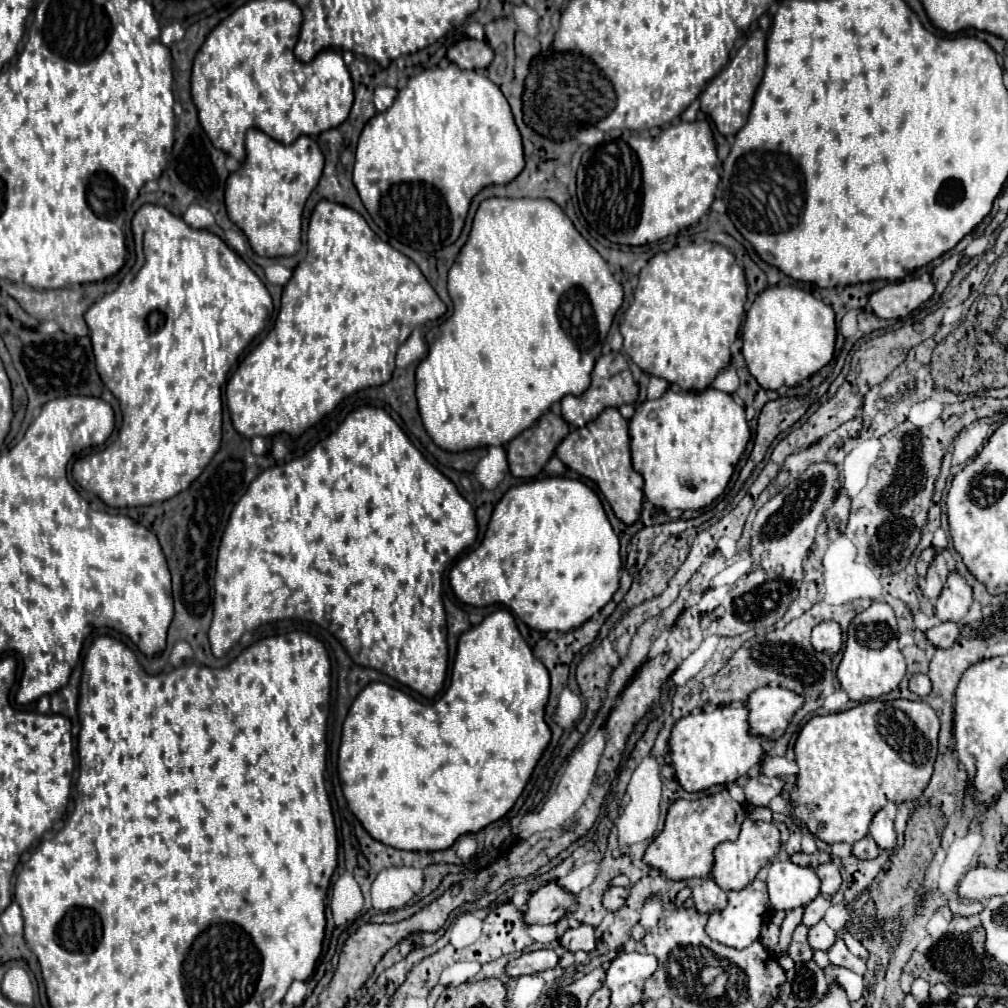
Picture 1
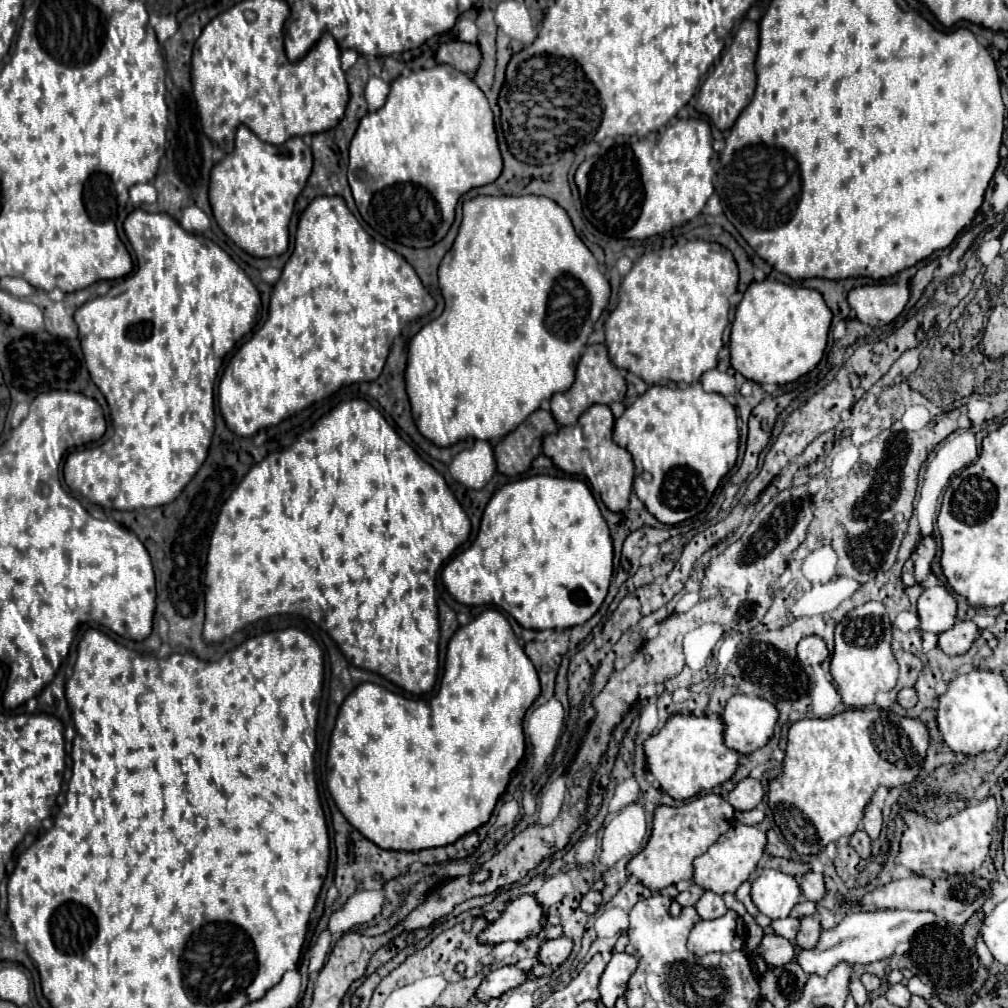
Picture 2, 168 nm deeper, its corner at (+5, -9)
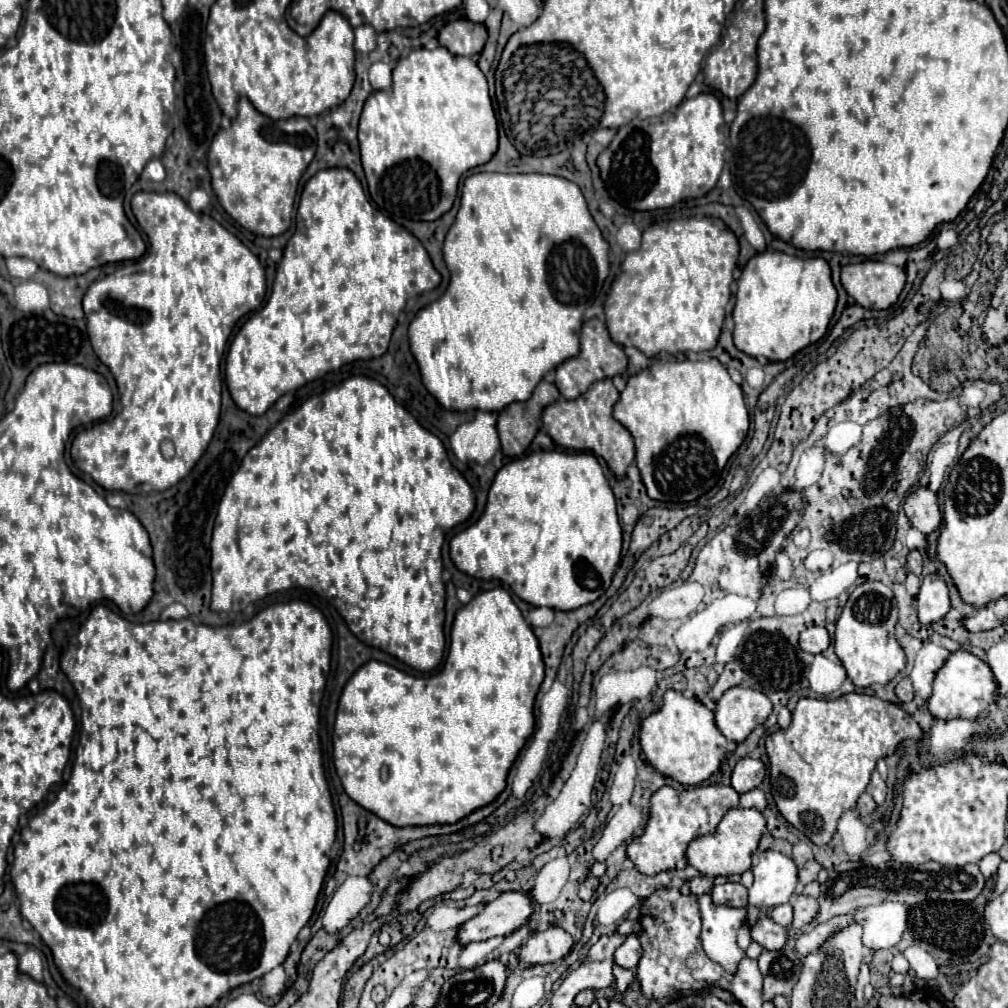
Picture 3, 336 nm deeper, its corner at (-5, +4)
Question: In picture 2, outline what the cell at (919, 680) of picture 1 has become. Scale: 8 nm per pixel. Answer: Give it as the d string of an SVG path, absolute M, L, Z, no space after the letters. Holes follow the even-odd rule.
M903 688L897 696L897 702L903 706L903 708L913 708L917 704L917 690L915 688Z

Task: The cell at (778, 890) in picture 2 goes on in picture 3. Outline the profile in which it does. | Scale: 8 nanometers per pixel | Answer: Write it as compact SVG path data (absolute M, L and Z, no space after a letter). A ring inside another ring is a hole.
M763 851L753 865L755 881L749 889L749 905L769 909L787 903L797 887L797 867L779 851Z

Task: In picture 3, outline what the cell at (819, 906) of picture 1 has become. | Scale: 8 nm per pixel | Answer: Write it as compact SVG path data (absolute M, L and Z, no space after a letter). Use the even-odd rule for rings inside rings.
M789 903L777 905L777 907L773 907L773 911L771 911L771 919L773 919L777 925L781 925L781 927L789 927L789 925L791 925L791 917L793 917L793 909L791 909Z

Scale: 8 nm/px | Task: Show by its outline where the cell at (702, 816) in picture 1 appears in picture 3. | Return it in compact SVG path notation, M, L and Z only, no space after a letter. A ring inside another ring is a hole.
M709 784L695 789L673 789L669 785L657 789L649 803L649 821L639 837L627 845L627 857L635 863L635 869L643 875L657 875L661 871L675 869L677 861L685 859L687 845L701 835L713 833L723 813L731 807L739 807L740 795L732 787Z

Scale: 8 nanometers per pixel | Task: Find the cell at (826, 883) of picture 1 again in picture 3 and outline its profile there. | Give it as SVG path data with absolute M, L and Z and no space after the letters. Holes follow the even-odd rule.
M815 859L807 861L805 865L801 865L801 867L799 867L799 881L801 881L803 885L807 885L807 883L815 881L815 879L817 879L819 869L821 869L821 865L819 865Z

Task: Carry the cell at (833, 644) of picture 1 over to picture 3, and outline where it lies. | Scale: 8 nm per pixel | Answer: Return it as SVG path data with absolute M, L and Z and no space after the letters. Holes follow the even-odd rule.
M809 627L799 635L799 647L807 653L823 653L829 647L829 633L825 627Z

